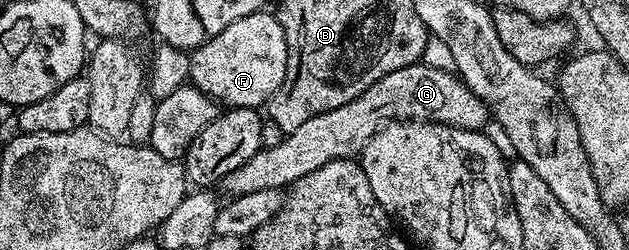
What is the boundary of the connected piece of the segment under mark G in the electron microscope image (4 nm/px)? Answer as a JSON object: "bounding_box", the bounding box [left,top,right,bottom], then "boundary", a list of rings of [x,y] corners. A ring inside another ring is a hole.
{"bounding_box":[224,61,488,196],"boundary":[[[419,61],[410,67],[396,69],[392,73],[388,73],[380,81],[373,83],[367,91],[360,93],[360,97],[356,97],[348,105],[340,105],[340,109],[328,109],[324,113],[308,117],[308,121],[304,121],[304,125],[300,125],[300,129],[286,134],[280,141],[280,145],[263,147],[248,161],[244,161],[244,165],[240,165],[240,169],[228,173],[224,187],[230,190],[231,196],[257,195],[260,189],[272,189],[273,187],[289,188],[290,184],[296,182],[300,177],[328,165],[328,161],[357,156],[366,148],[368,141],[378,132],[379,127],[391,121],[447,123],[469,131],[480,131],[485,128],[488,122],[488,108],[472,89],[466,87],[466,84],[455,72],[426,67]]]}

